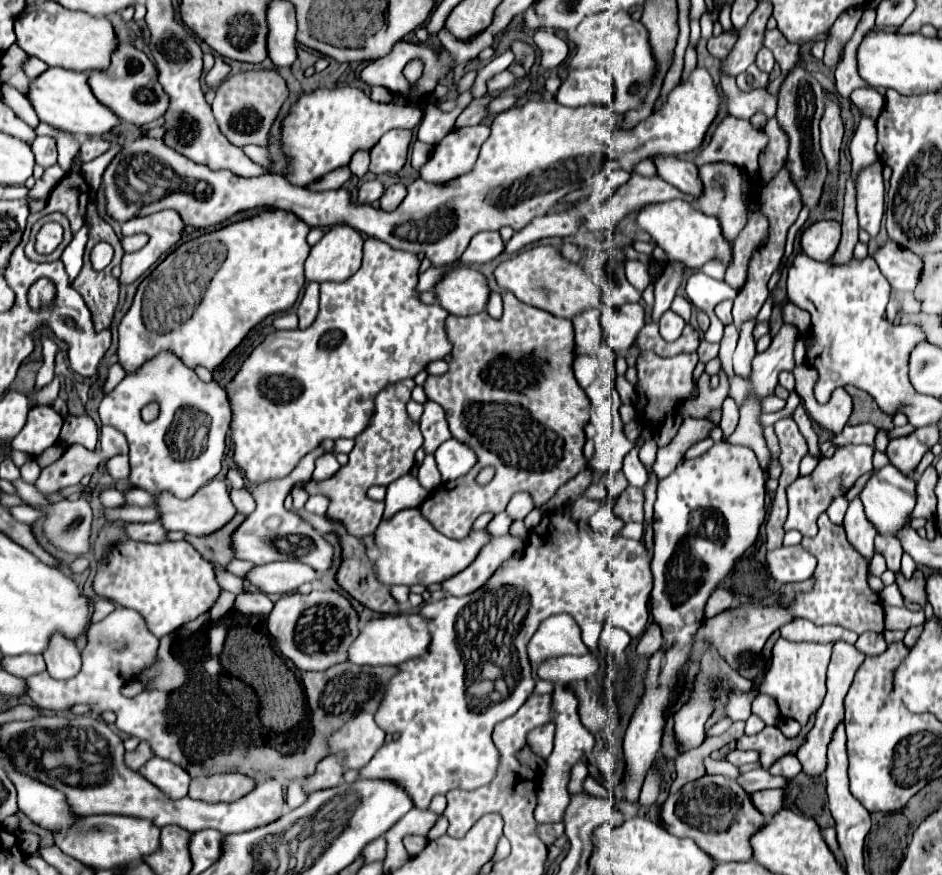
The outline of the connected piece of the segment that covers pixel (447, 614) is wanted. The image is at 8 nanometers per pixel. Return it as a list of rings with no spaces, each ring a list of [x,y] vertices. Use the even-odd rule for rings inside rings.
[[[558,510],[558,512],[552,512],[552,514],[544,514],[542,520],[540,520],[540,524],[530,532],[530,536],[528,536],[528,546],[526,546],[522,558],[520,558],[520,560],[508,560],[508,562],[504,562],[502,568],[500,568],[480,590],[476,590],[476,592],[472,592],[472,594],[468,594],[468,596],[462,596],[462,598],[458,598],[458,596],[446,596],[446,598],[442,598],[440,602],[424,604],[424,606],[420,608],[420,616],[422,616],[424,620],[428,620],[428,628],[430,628],[430,648],[426,650],[426,656],[418,656],[418,660],[406,660],[406,664],[396,666],[398,672],[394,674],[394,678],[390,678],[390,684],[386,684],[386,692],[382,694],[382,700],[380,700],[380,704],[378,704],[378,712],[374,714],[376,724],[378,724],[382,730],[386,730],[386,732],[398,732],[400,736],[398,736],[398,740],[392,740],[390,744],[384,744],[384,746],[374,754],[374,758],[372,758],[364,768],[360,768],[358,778],[364,778],[364,780],[390,780],[390,782],[398,784],[400,788],[406,790],[406,794],[410,796],[414,808],[418,808],[418,810],[426,810],[428,804],[430,804],[430,800],[432,800],[432,796],[436,796],[436,794],[446,794],[448,790],[454,790],[454,788],[474,790],[474,788],[478,788],[478,786],[488,784],[488,782],[494,778],[496,768],[498,768],[498,750],[496,750],[496,746],[494,746],[490,734],[492,734],[496,722],[502,722],[504,718],[508,718],[508,716],[512,716],[514,712],[518,712],[518,708],[526,702],[526,696],[530,696],[530,692],[532,692],[532,688],[534,688],[532,666],[530,666],[530,660],[528,660],[528,654],[526,654],[526,642],[530,640],[530,636],[538,630],[538,626],[540,626],[540,622],[542,622],[544,618],[548,618],[548,616],[552,616],[552,614],[566,612],[566,614],[570,614],[570,616],[576,620],[576,624],[580,626],[580,630],[582,630],[582,640],[584,640],[584,644],[586,644],[590,650],[594,650],[594,648],[598,646],[598,638],[600,638],[600,632],[602,632],[606,620],[610,620],[612,624],[624,628],[632,638],[638,638],[638,636],[646,630],[646,624],[648,624],[648,598],[650,598],[650,592],[652,592],[650,556],[646,556],[646,554],[648,554],[648,552],[646,552],[646,548],[644,548],[642,542],[626,540],[626,538],[620,538],[620,536],[606,538],[604,542],[598,542],[598,540],[596,540],[596,532],[592,532],[590,526],[586,526],[586,524],[582,524],[582,522],[574,522],[574,520],[570,520],[562,510]],[[508,674],[510,674],[510,678],[514,678],[514,688],[510,690],[510,696],[508,696],[506,700],[496,702],[496,704],[492,704],[492,706],[486,708],[486,710],[476,710],[476,708],[472,708],[470,704],[466,704],[466,688],[468,688],[468,682],[478,680],[478,678],[484,678],[484,680],[494,682],[494,680],[498,680],[498,678],[506,678]]]

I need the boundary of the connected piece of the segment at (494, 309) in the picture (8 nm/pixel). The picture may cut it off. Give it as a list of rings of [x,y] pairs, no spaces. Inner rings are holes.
[[[492,292],[492,294],[490,294],[486,312],[488,312],[492,318],[500,318],[500,316],[502,316],[502,296],[500,296],[498,292]]]

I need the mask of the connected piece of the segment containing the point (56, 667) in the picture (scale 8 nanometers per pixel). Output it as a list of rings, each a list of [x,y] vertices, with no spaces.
[[[56,632],[56,636],[52,636],[46,652],[42,652],[48,672],[52,678],[56,680],[66,680],[78,674],[80,670],[80,650],[74,642],[70,642],[70,638],[62,636],[60,632]]]

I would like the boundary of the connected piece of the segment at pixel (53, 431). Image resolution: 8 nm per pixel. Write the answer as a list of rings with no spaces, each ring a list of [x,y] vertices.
[[[32,406],[22,432],[12,440],[12,450],[40,456],[58,442],[62,422],[62,416],[52,406]]]

